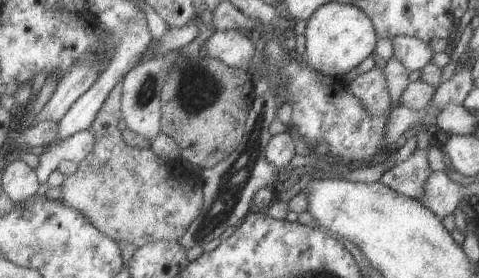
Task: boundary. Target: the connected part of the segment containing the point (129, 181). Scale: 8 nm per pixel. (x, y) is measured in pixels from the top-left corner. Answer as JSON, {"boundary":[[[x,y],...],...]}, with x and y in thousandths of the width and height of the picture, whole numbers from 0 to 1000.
{"boundary":[[[253,284],[244,288],[242,299],[228,335],[219,345],[215,360],[213,381],[203,396],[194,435],[186,457],[186,468],[194,475],[196,486],[196,525],[194,543],[188,543],[169,579],[163,579],[161,608],[152,629],[134,637],[132,655],[127,662],[129,676],[129,723],[140,734],[146,748],[157,748],[169,773],[175,773],[205,827],[211,827],[211,838],[225,845],[234,856],[236,867],[244,874],[278,874],[284,888],[294,888],[296,881],[326,871],[332,863],[349,863],[349,867],[370,867],[374,853],[382,845],[382,835],[390,824],[390,813],[405,791],[405,781],[415,773],[415,763],[422,748],[422,723],[426,709],[422,705],[422,680],[415,658],[407,658],[407,637],[411,629],[403,629],[399,622],[399,637],[390,644],[390,629],[378,629],[378,615],[370,622],[361,622],[361,590],[344,579],[340,568],[334,568],[328,554],[322,554],[311,532],[296,532],[290,518],[284,525],[269,525],[257,511],[253,496],[251,471],[244,468],[244,435],[255,428],[255,414],[251,410],[251,342],[255,331],[251,309]]]}

